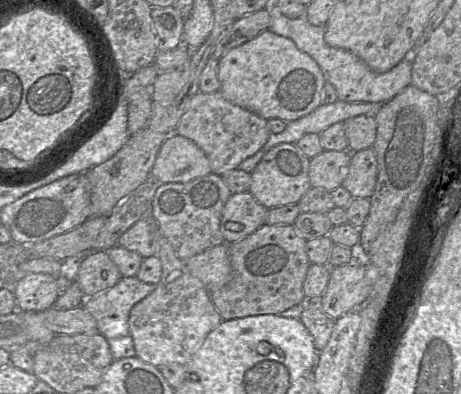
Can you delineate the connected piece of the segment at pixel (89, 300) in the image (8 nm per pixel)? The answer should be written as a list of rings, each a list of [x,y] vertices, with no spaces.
[[[136,276],[122,277],[110,289],[94,296],[86,297],[83,301],[82,307],[96,320],[97,332],[107,339],[114,360],[136,357],[133,339],[129,335],[130,311],[135,304],[149,295],[155,286],[142,282]]]

